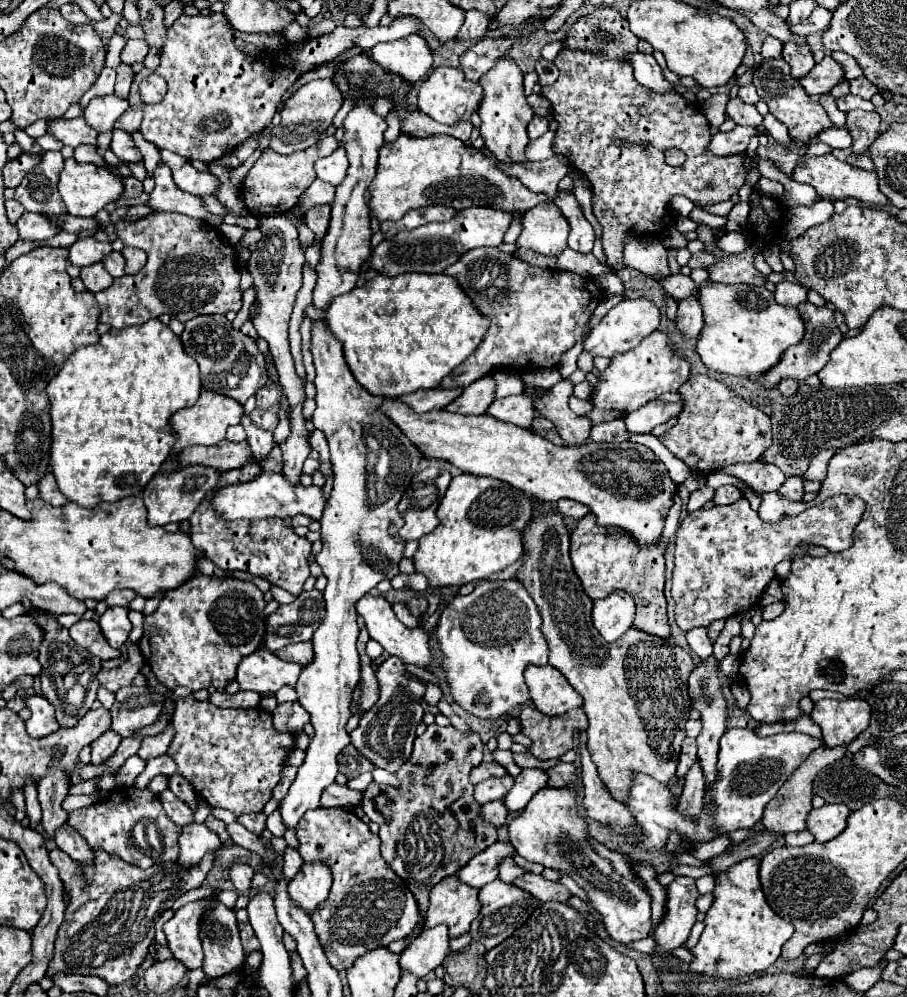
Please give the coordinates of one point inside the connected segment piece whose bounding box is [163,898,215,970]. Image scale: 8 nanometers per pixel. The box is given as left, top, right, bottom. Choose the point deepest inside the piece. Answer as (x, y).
(182, 931)

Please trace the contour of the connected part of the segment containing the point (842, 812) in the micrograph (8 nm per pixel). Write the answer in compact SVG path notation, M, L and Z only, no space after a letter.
M825 804L811 810L807 828L815 836L815 842L829 842L845 830L849 814L851 810L845 808L845 804Z

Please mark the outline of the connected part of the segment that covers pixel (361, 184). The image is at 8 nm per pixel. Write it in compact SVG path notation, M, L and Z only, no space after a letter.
M357 100L353 110L347 114L343 122L345 130L345 152L349 158L347 178L337 186L333 210L331 210L331 224L327 234L323 236L321 258L315 266L317 270L317 284L313 290L313 306L319 310L327 310L333 298L351 292L357 286L361 266L367 262L371 252L371 228L369 228L369 184L377 172L377 156L379 148L383 146L383 132L387 130L387 122L373 112L373 100Z

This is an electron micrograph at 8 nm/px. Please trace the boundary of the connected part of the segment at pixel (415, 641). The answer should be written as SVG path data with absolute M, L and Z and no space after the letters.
M365 594L359 602L357 602L357 614L361 618L365 618L365 626L367 626L367 632L371 636L371 640L379 642L385 652L389 654L397 654L399 658L403 658L405 662L409 664L417 664L421 668L429 666L431 664L431 650L429 650L429 636L423 628L417 628L417 630L409 630L407 626L403 626L397 616L393 614L393 608L391 604L383 598L383 596L373 596L373 594Z

